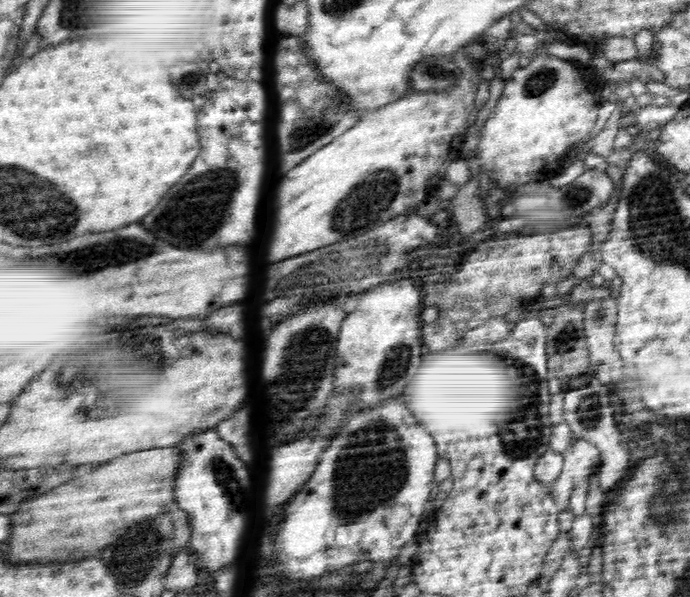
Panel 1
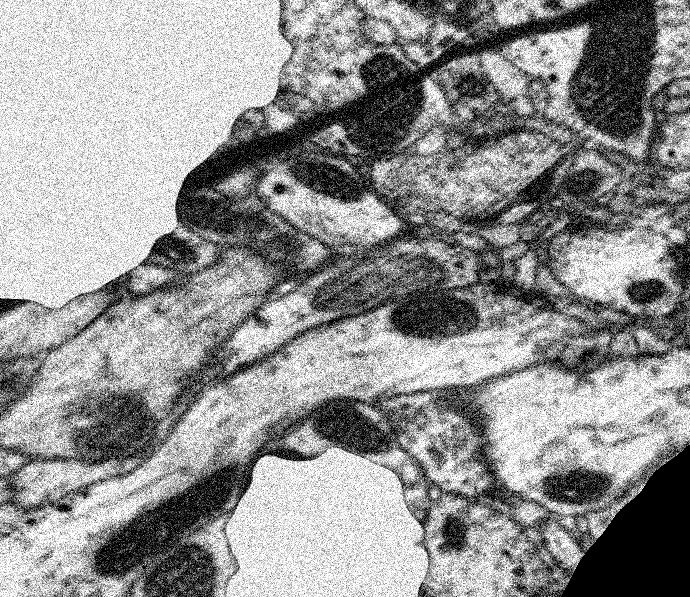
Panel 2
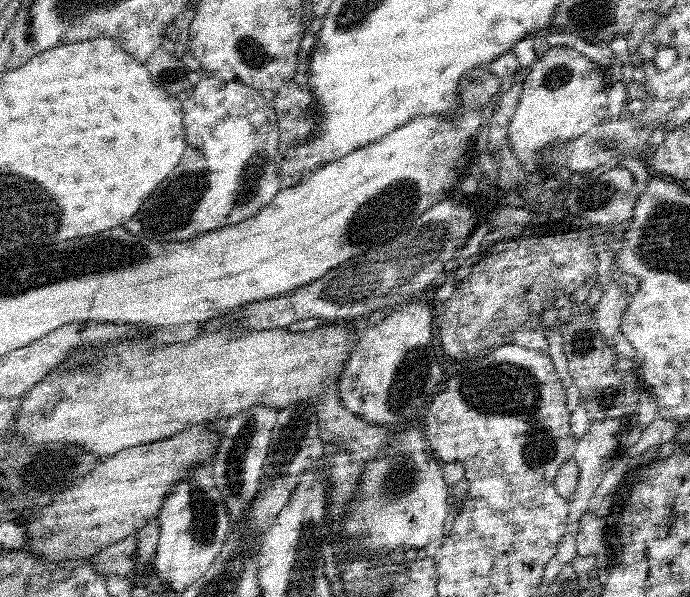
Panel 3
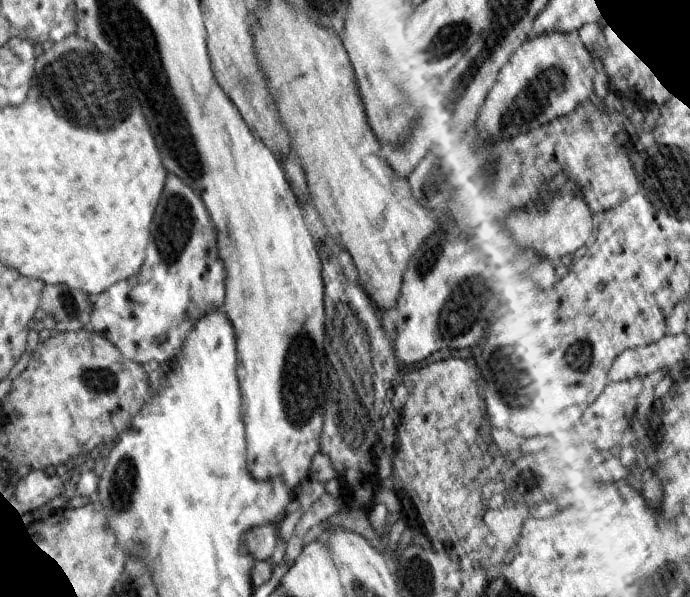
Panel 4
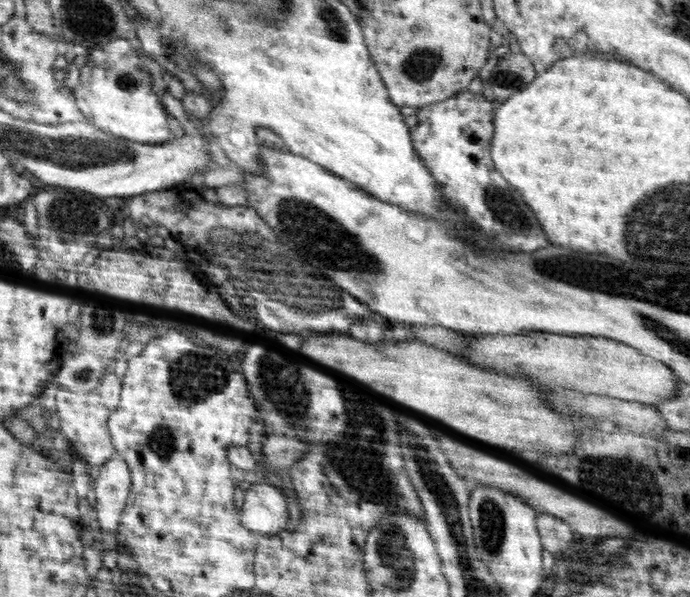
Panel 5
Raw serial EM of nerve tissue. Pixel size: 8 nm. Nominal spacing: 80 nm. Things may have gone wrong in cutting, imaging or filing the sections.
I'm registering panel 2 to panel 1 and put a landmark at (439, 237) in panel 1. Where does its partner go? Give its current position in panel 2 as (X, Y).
(466, 245)

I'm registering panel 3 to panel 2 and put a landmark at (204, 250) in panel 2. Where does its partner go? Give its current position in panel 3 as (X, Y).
(271, 404)

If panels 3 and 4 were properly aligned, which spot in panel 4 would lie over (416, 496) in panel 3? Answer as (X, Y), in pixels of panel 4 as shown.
(543, 233)

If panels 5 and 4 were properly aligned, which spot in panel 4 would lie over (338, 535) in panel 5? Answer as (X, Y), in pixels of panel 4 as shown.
(551, 153)

